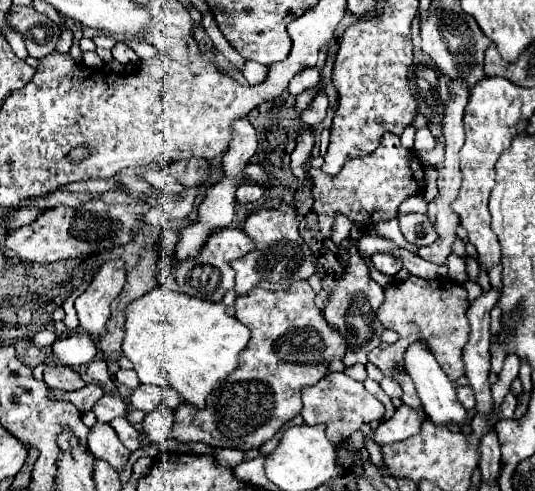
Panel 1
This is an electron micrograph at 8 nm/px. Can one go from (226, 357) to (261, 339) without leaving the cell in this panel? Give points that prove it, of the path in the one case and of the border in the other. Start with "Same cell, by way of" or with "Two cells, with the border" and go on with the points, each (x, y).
Two cells, with the border (218, 384), (228, 374), (236, 370), (237, 365), (239, 365), (238, 356), (248, 345), (248, 340), (251, 336), (250, 329), (239, 320)

